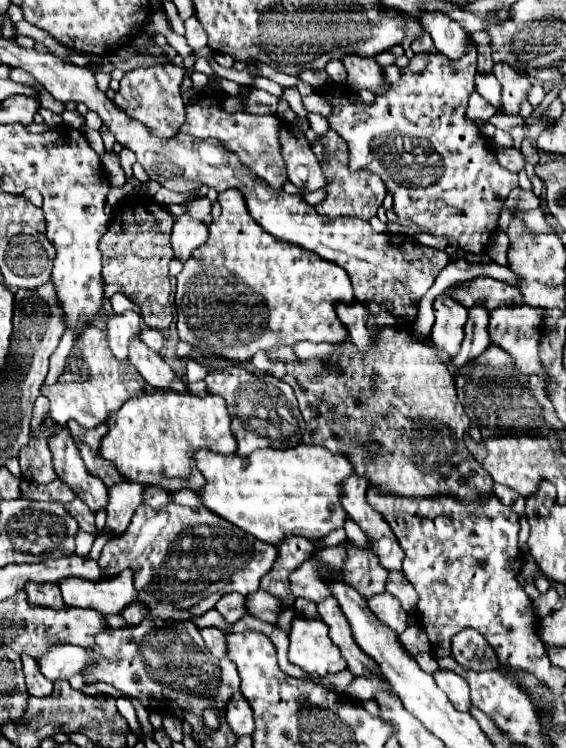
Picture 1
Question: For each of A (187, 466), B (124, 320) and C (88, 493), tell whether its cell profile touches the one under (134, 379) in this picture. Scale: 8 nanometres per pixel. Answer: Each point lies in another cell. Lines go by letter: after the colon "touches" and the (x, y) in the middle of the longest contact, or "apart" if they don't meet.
A: touches (124, 403)
B: touches (110, 350)
C: touches (55, 422)

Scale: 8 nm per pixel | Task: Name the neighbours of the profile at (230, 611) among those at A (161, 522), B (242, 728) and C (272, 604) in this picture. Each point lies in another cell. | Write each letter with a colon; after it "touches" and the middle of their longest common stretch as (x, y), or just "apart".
A: touches (229, 592)
B: apart
C: touches (246, 603)

